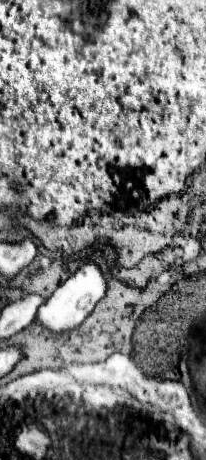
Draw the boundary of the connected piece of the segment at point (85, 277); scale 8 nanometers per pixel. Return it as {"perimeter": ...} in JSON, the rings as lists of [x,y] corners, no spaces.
{"perimeter":[[[84,263],[78,267],[76,273],[72,273],[54,293],[50,299],[46,299],[44,307],[40,307],[36,321],[46,325],[52,333],[62,333],[62,331],[70,331],[76,329],[96,307],[96,303],[106,295],[108,291],[108,283],[104,273],[100,271],[100,267],[96,263]]]}

